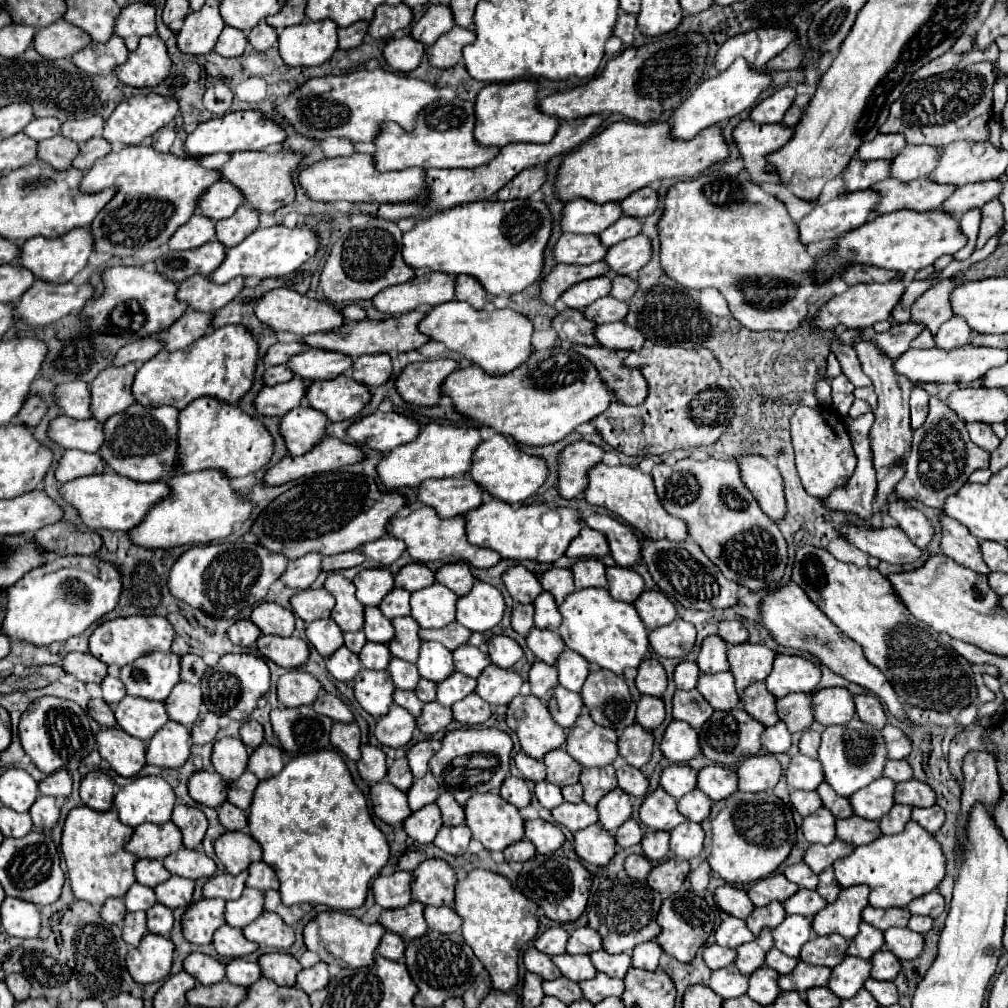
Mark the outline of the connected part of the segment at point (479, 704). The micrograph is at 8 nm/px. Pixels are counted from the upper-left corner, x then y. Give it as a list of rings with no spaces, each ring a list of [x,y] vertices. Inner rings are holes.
[[[472,693],[470,697],[454,703],[452,713],[454,713],[454,719],[464,725],[482,725],[492,715],[492,709],[484,699]]]

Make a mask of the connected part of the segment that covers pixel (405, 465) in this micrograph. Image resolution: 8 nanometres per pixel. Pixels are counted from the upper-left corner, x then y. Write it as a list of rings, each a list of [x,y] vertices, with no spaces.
[[[428,423],[422,427],[416,441],[390,451],[388,457],[384,457],[378,463],[378,473],[388,489],[396,489],[402,485],[418,487],[418,483],[422,483],[426,479],[466,475],[470,471],[472,455],[480,443],[482,443],[482,437],[476,427],[454,427],[454,425]]]

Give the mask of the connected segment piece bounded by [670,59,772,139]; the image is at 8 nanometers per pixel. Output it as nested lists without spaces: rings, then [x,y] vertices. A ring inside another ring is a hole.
[[[736,59],[726,71],[722,71],[716,77],[710,77],[702,81],[690,97],[682,101],[682,105],[674,111],[670,125],[672,125],[672,137],[676,139],[692,139],[698,131],[728,121],[730,117],[740,115],[746,109],[752,109],[758,101],[758,95],[766,91],[772,85],[772,73],[764,69],[754,69],[746,63],[746,59]]]

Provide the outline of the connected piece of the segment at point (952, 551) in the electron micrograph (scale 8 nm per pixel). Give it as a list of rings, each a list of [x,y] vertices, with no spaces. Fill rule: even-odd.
[[[942,517],[942,543],[940,549],[944,555],[954,559],[958,565],[978,571],[982,575],[990,575],[980,551],[980,541],[970,535],[970,531],[952,517]]]

